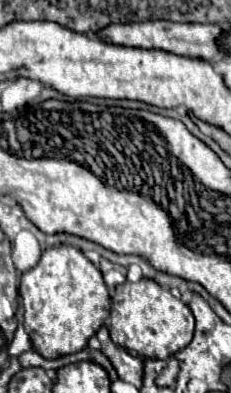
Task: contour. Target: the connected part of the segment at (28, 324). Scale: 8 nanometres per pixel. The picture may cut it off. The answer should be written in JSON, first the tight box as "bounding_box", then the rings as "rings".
{"bounding_box":[20,245,110,359],"rings":[[[72,245],[42,251],[38,265],[20,277],[20,299],[24,305],[24,329],[34,349],[46,359],[84,349],[110,313],[110,295],[100,269]]]}

